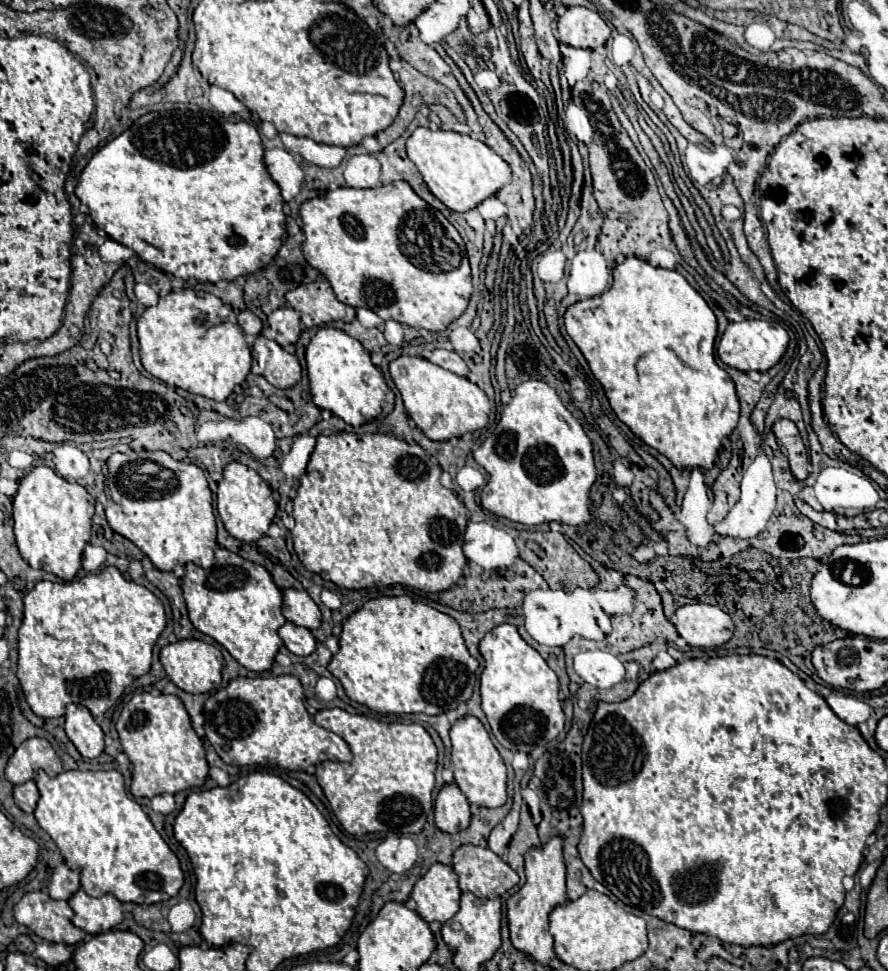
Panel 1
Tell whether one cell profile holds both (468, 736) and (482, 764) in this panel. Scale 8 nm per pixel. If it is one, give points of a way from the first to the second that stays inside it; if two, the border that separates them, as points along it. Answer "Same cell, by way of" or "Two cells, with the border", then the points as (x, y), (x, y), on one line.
Same cell, by way of (477, 747)

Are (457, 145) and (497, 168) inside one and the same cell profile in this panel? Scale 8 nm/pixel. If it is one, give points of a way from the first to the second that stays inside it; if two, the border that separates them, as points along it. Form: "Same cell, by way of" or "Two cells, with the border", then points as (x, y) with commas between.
Same cell, by way of (479, 150)

